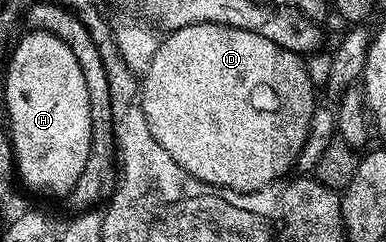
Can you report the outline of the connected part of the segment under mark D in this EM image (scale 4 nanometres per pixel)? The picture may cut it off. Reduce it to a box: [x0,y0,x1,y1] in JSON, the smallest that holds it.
[139,23,315,191]

